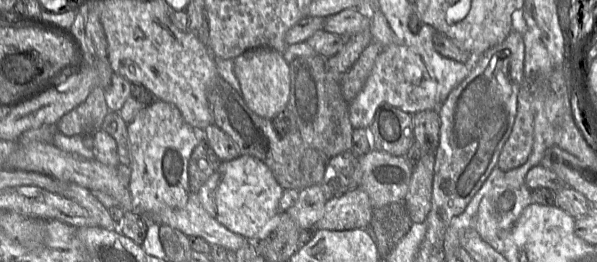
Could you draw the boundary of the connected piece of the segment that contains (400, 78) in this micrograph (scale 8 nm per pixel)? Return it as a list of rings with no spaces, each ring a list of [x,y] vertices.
[[[392,43],[383,47],[363,89],[348,104],[349,119],[354,129],[368,128],[381,105],[391,105],[414,115],[424,110],[437,110],[437,84],[427,71],[422,58],[408,47]]]

